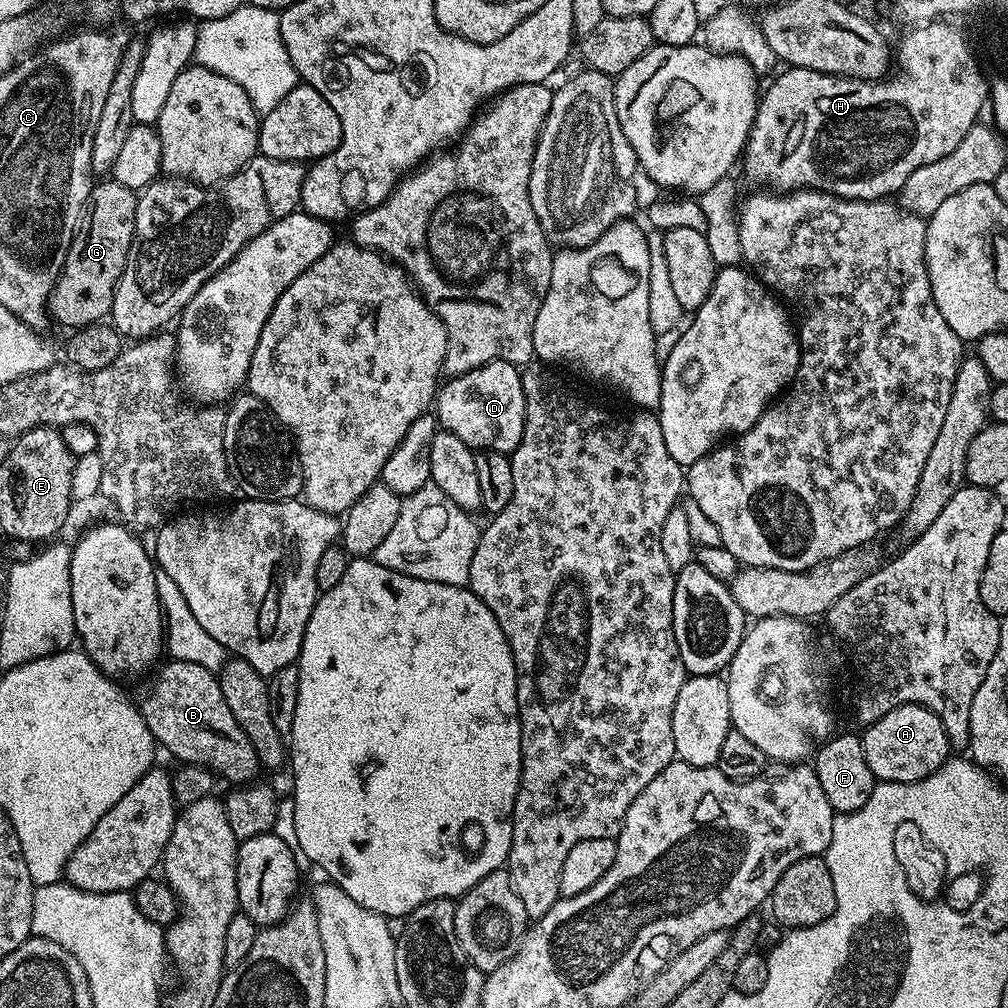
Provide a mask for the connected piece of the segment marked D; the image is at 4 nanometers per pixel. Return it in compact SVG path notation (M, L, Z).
M491 360L489 364L467 372L464 376L449 379L449 384L445 383L439 389L434 401L434 415L439 427L445 432L458 434L458 438L462 438L462 442L466 442L473 450L512 453L520 445L524 433L524 391L521 375L521 369L517 365L508 364L504 360Z

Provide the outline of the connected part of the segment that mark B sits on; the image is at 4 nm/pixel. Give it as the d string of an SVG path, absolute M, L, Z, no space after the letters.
M171 658L165 659L155 672L156 677L153 678L144 701L138 704L138 715L146 722L157 745L163 751L165 748L170 755L177 756L184 764L202 764L205 768L212 769L217 777L225 776L226 779L233 780L233 785L243 786L255 781L256 772L261 771L260 759L250 738L246 738L242 726L238 726L234 714L230 714L230 706L226 706L226 698L222 698L222 686L217 673L206 670L206 666L198 666L195 662Z

